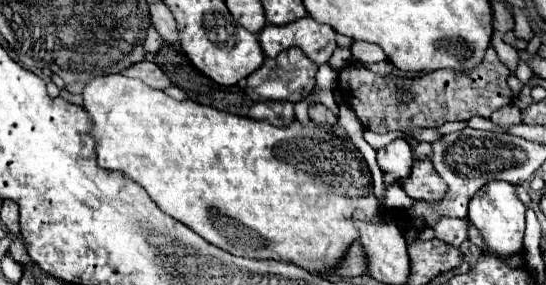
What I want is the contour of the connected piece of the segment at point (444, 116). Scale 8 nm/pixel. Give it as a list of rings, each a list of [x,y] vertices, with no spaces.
[[[493,47],[487,49],[483,63],[469,73],[437,69],[415,79],[395,75],[381,77],[363,65],[347,65],[339,71],[339,91],[347,107],[361,119],[363,127],[375,133],[411,131],[413,127],[439,127],[447,121],[467,121],[473,115],[489,117],[495,109],[513,101],[513,91],[507,85],[511,71],[499,61]]]

